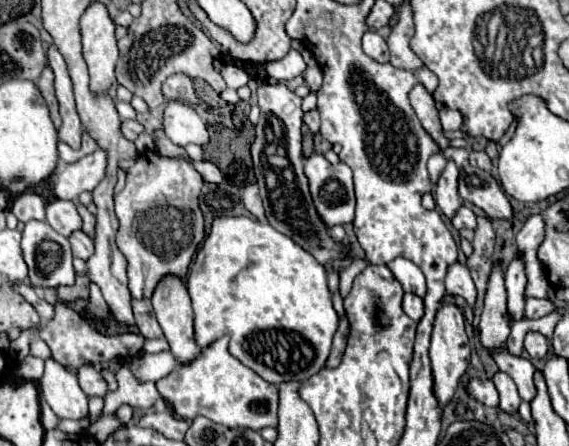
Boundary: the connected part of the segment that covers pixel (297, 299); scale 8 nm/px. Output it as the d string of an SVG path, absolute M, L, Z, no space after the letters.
M216 218L212 222L212 232L206 236L202 250L198 252L194 264L190 266L188 274L188 294L192 298L194 306L194 332L196 332L196 344L204 350L212 342L216 342L222 336L230 336L230 352L234 358L238 358L244 366L252 368L260 378L264 378L270 384L282 384L282 382L306 382L310 376L320 372L326 366L326 360L330 356L332 348L332 338L338 328L338 314L332 306L332 294L328 288L328 270L310 254L306 252L300 244L296 244L292 238L276 232L270 224L260 224L252 218Z

